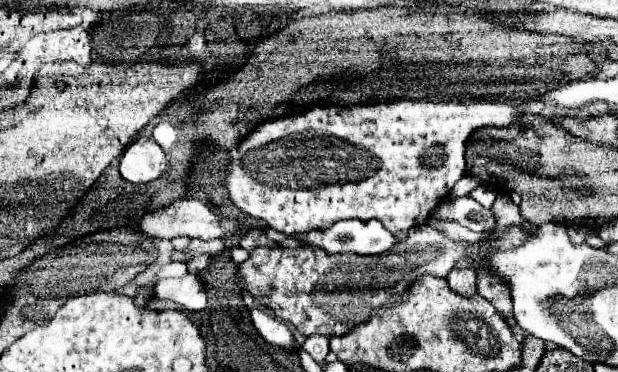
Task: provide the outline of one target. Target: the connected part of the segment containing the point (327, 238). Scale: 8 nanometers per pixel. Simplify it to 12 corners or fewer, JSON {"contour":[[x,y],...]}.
{"contour":[[379,220],[293,234],[331,254],[381,254],[395,236]]}

